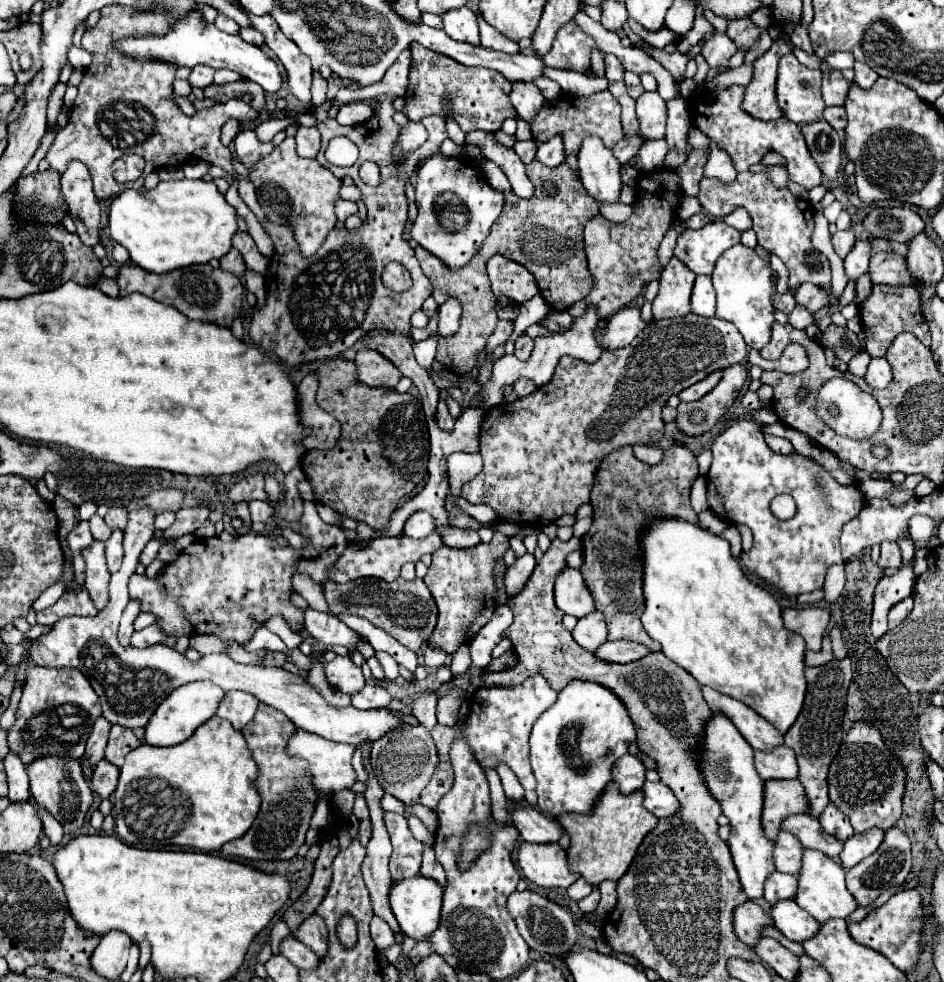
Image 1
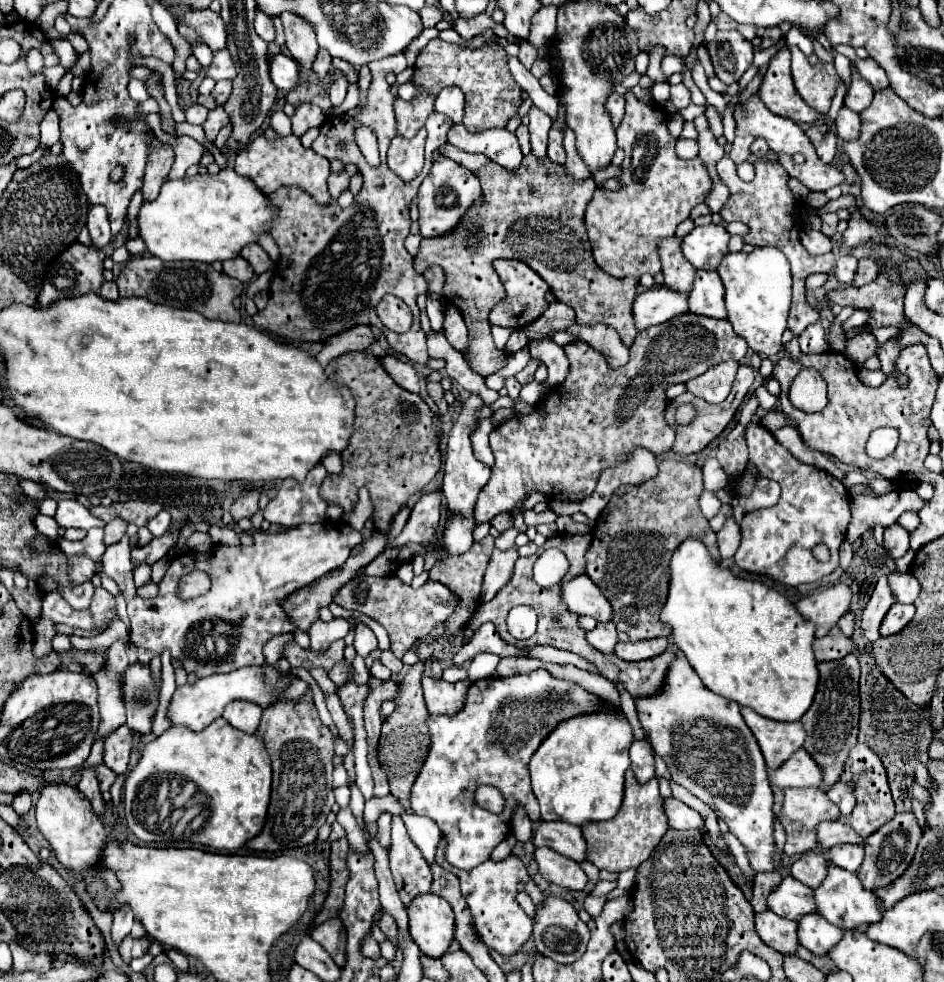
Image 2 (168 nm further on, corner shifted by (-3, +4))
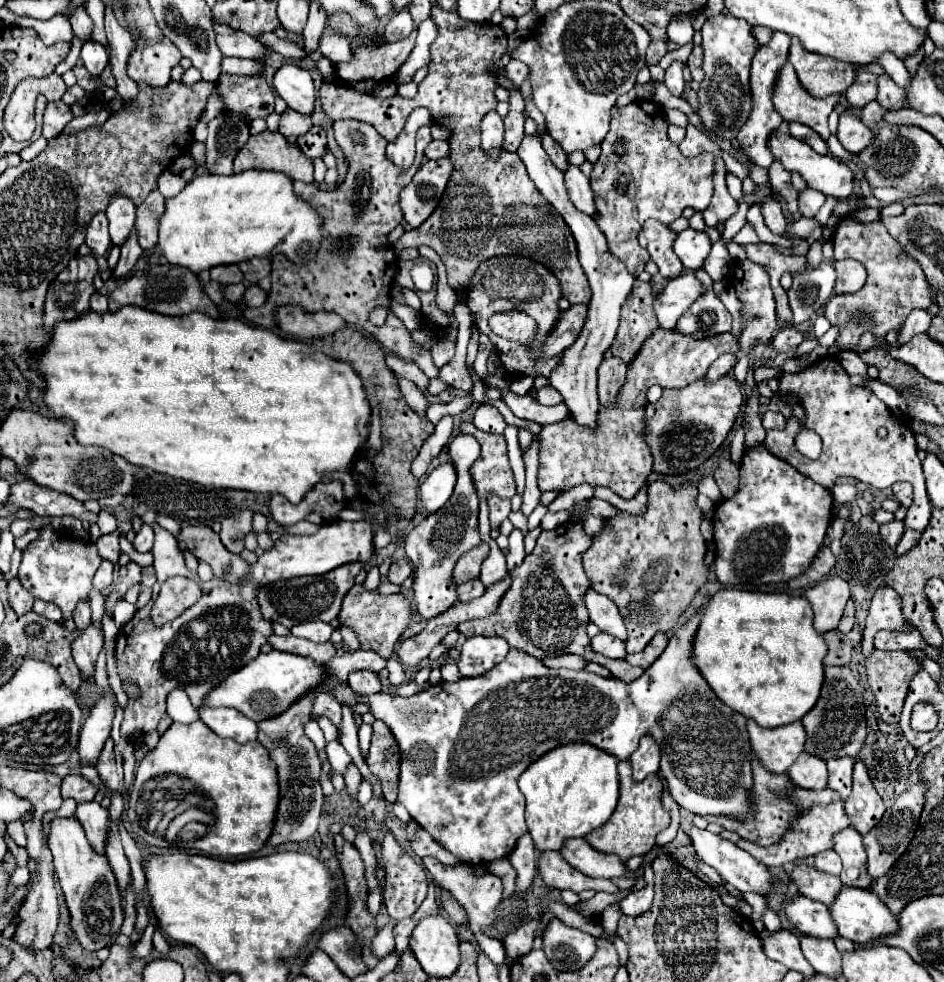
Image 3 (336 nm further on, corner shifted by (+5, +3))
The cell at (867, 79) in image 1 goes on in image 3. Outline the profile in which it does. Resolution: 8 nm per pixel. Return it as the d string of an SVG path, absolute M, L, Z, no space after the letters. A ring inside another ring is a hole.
M880 75L878 77L878 99L876 101L888 111L898 111L906 103L906 93L888 75Z

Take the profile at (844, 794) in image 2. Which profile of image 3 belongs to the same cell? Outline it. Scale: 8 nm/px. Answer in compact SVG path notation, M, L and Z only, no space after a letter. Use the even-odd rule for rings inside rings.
M840 757L840 759L830 759L828 761L828 787L838 791L842 795L842 801L850 795L850 787L852 787L852 767L854 767L852 757Z

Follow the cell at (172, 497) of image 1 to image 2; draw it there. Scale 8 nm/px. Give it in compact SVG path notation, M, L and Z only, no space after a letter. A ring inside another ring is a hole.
M76 496L78 502L82 502L86 508L90 508L90 512L98 518L102 518L104 522L110 522L112 518L122 518L126 522L132 522L136 526L146 526L164 506L158 502L142 502L142 500L130 500L130 502L118 502L112 504L108 508L104 506L90 506L88 498L84 496Z

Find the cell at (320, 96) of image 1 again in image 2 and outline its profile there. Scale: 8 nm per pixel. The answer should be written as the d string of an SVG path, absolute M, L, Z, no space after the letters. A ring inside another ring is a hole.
M320 50L318 52L318 58L316 58L316 62L314 62L314 74L316 74L316 78L324 78L328 72L330 72L330 66L332 66L332 58L330 58L330 54L326 54L324 50Z

